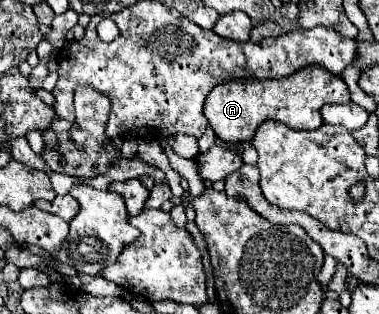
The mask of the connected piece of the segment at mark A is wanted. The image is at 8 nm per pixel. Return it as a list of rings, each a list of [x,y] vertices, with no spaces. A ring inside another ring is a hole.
[[[306,67],[294,75],[284,79],[234,79],[230,83],[216,85],[204,105],[204,115],[214,129],[216,137],[226,143],[242,143],[252,141],[260,123],[274,119],[280,123],[288,123],[292,129],[318,129],[324,121],[320,115],[322,105],[326,103],[348,103],[350,91],[346,83],[328,73],[322,67]]]

